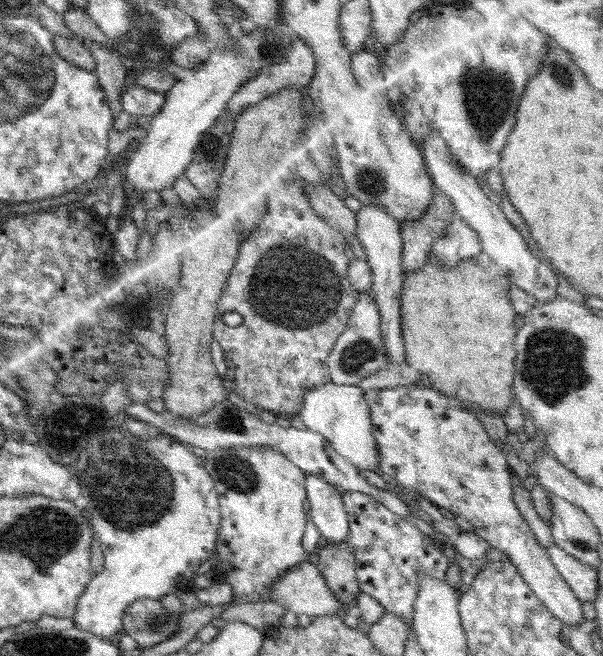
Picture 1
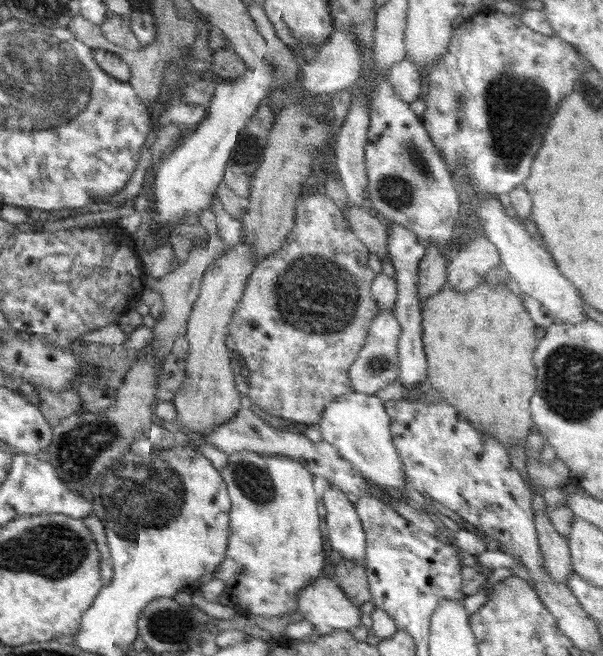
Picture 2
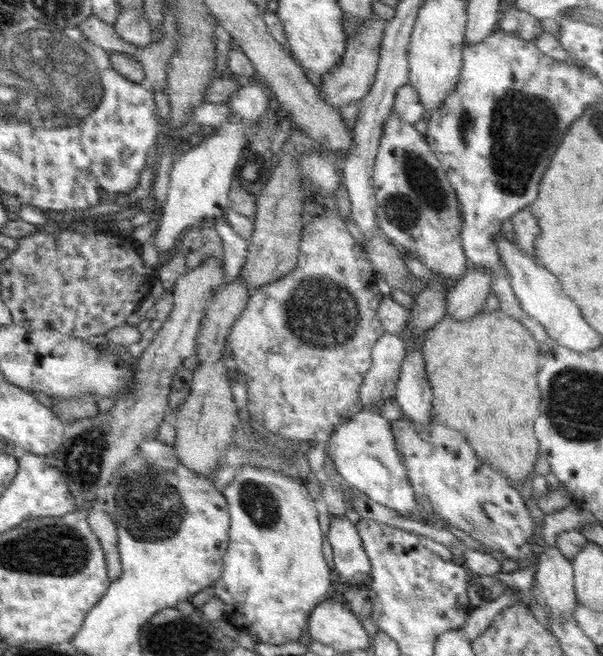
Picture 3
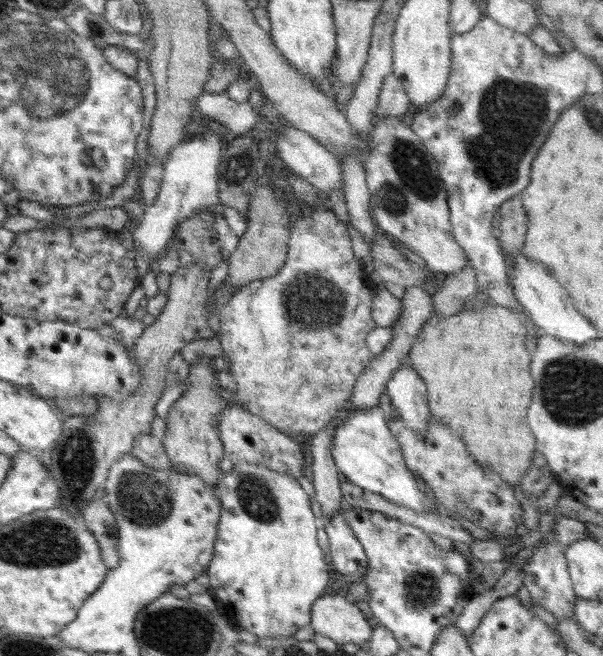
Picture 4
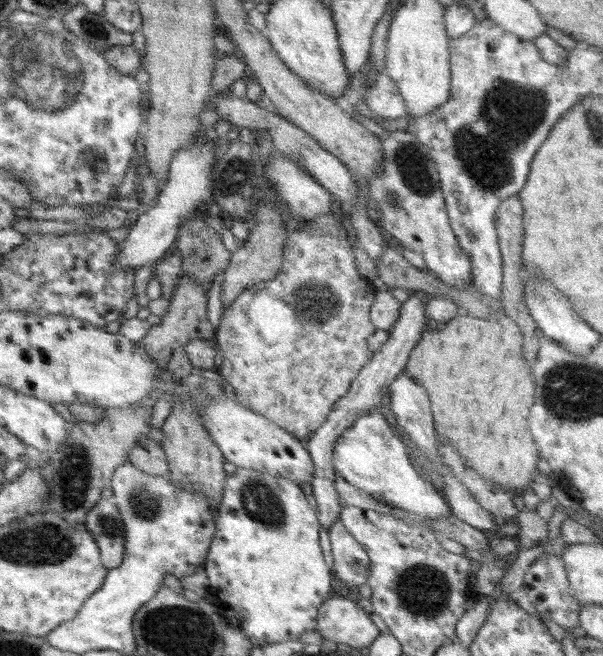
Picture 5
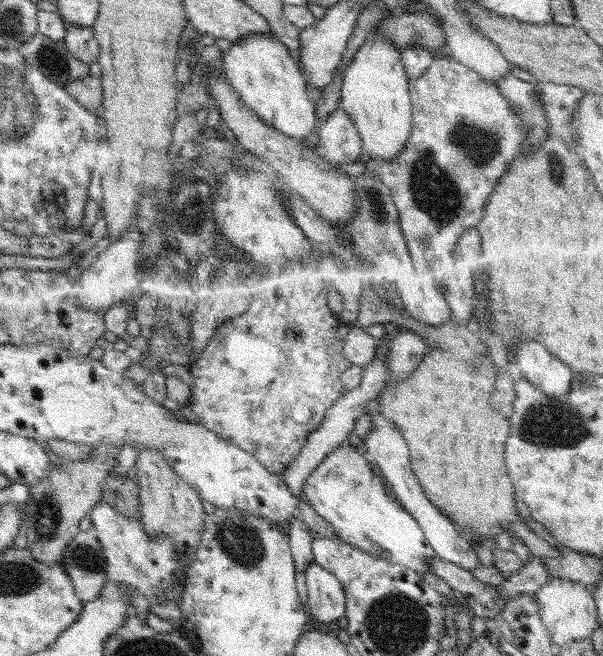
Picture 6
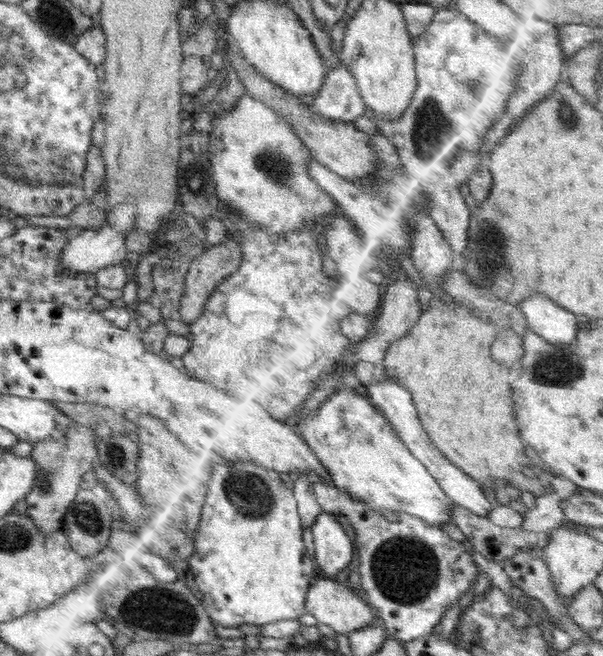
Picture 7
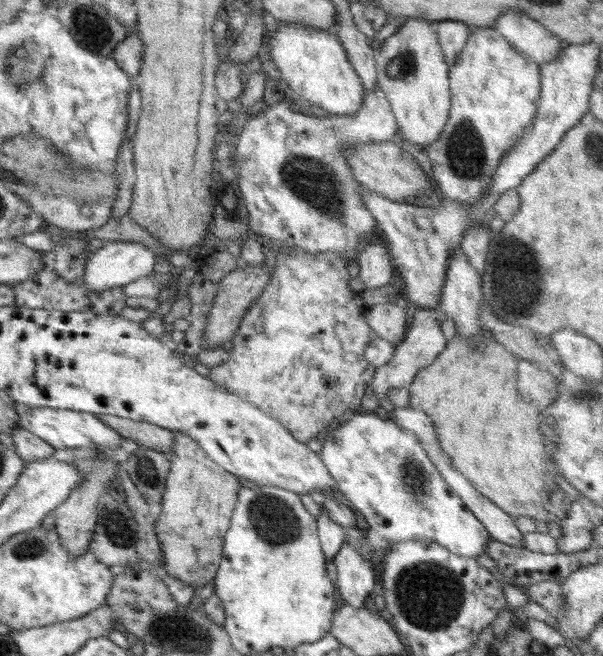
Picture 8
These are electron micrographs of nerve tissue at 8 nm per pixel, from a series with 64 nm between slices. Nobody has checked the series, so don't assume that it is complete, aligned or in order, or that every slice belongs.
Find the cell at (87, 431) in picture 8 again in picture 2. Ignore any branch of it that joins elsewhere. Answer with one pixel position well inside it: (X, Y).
(3, 413)

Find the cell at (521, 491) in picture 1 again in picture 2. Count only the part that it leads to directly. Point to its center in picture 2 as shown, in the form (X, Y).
(554, 548)

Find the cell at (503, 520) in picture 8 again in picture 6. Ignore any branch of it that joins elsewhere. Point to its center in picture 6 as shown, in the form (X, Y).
(386, 449)

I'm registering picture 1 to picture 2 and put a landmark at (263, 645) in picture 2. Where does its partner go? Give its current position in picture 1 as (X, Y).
(251, 638)

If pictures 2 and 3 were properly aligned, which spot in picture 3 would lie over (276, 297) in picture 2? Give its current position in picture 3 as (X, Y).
(282, 315)

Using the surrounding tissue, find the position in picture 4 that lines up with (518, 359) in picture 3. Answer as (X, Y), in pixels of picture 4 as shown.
(511, 346)

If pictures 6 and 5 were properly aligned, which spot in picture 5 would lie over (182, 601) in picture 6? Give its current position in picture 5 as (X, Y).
(209, 569)

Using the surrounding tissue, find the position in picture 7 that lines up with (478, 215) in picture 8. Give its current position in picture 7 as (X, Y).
(451, 191)

